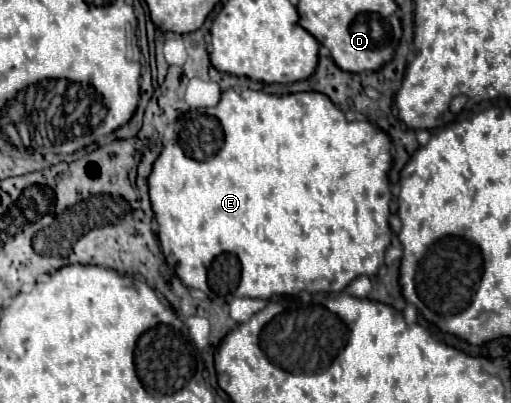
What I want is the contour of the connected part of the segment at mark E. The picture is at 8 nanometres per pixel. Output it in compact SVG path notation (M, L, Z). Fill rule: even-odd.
M226 90L220 98L220 102L214 106L214 108L206 108L206 110L198 110L198 116L196 116L196 110L190 110L186 112L184 116L178 118L176 126L174 126L174 136L164 144L164 150L160 152L160 156L156 158L154 166L152 166L152 172L150 172L150 180L148 180L148 188L150 188L150 204L154 208L154 218L158 222L158 240L160 240L160 248L162 248L162 254L164 254L164 260L166 264L176 272L176 276L188 286L188 288L196 288L200 292L204 292L212 302L232 302L234 298L260 298L260 300L268 300L272 296L280 296L280 294L288 294L288 296L296 296L300 292L306 292L308 290L308 284L310 284L310 292L326 292L326 294L338 294L342 292L354 278L358 276L374 276L378 266L384 262L384 252L390 244L390 226L388 226L388 216L390 216L390 188L388 188L388 180L386 180L386 170L390 168L390 138L380 130L376 128L374 124L370 124L368 120L360 120L360 122L346 122L344 118L344 112L334 106L330 102L328 96L320 94L320 92L298 92L298 94L288 94L288 96L272 96L272 94L266 94L266 92L254 92L254 90L242 90L242 94L234 92L234 90Z

